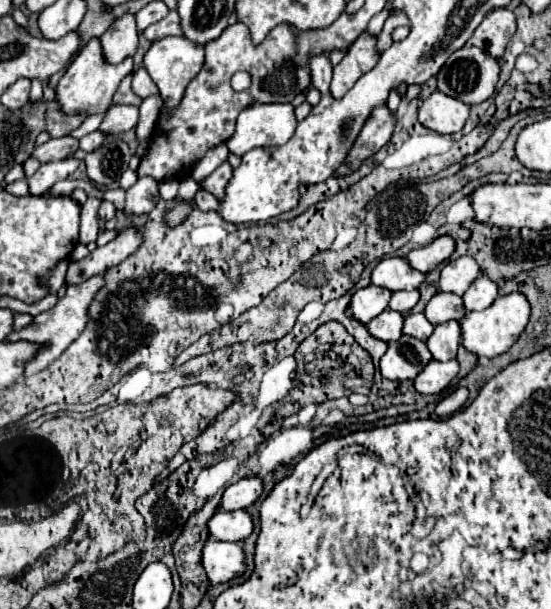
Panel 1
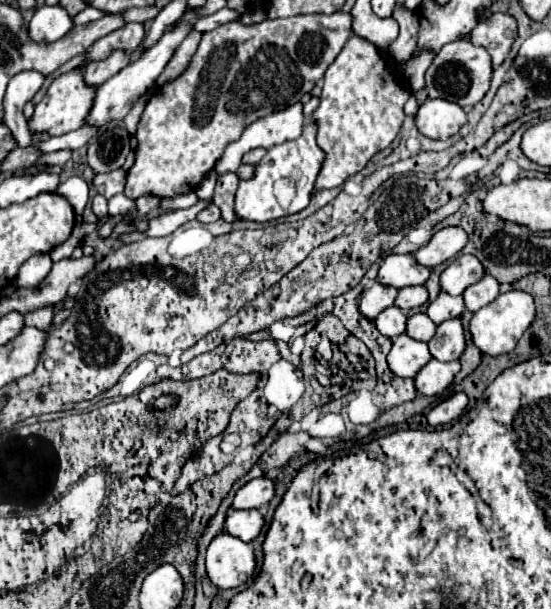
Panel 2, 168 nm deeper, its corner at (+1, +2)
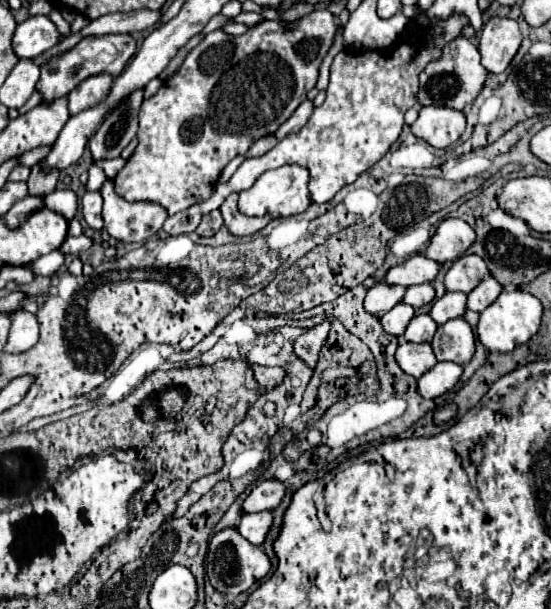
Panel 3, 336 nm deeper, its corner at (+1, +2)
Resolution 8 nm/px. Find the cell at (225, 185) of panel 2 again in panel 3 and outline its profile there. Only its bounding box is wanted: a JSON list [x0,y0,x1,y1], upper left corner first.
[221,192,271,236]

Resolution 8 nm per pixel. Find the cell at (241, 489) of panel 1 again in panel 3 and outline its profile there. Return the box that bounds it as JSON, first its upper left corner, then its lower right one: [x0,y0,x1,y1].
[243,480,285,512]

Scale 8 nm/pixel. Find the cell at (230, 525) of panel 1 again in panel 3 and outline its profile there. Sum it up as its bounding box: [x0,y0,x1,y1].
[237,510,273,546]

